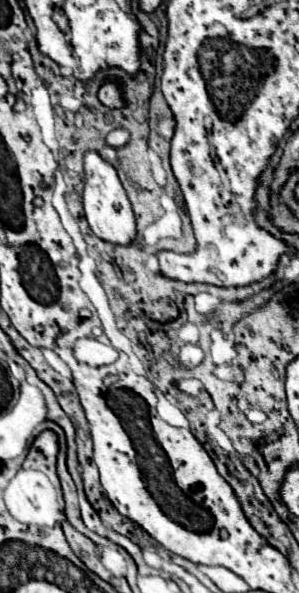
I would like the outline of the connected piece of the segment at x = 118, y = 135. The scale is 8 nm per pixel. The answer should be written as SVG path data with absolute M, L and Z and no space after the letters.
M122 127L116 128L109 132L109 146L111 148L121 148L127 144L127 138L129 138L129 132Z

